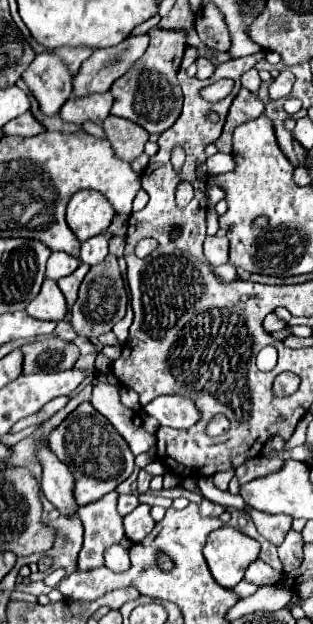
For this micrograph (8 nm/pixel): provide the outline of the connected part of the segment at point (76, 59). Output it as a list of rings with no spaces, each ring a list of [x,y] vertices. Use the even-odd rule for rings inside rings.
[[[60,47],[60,49],[54,49],[56,55],[60,55],[60,59],[68,65],[70,73],[76,75],[80,65],[92,55],[92,49],[88,47]]]

